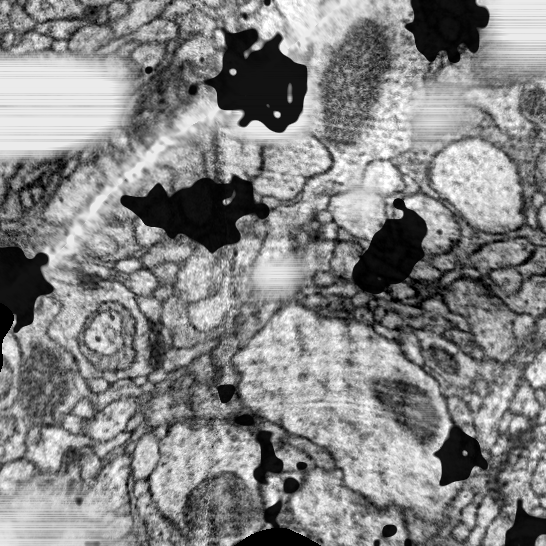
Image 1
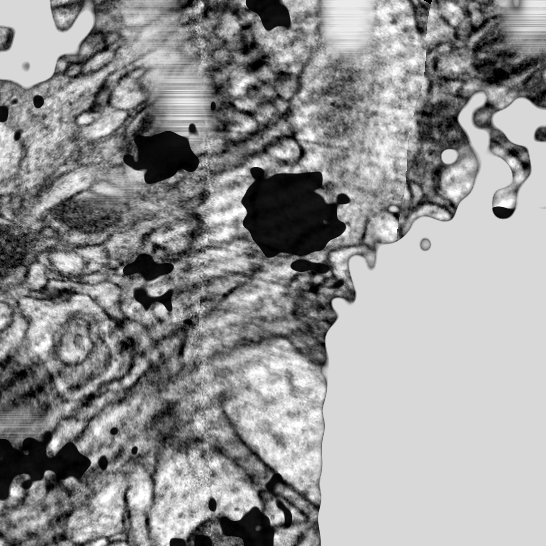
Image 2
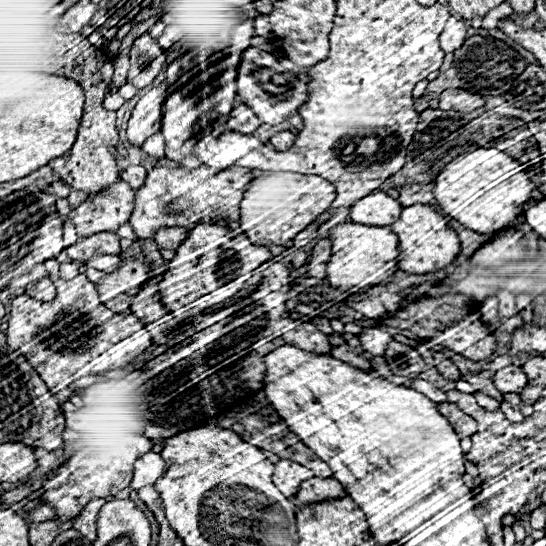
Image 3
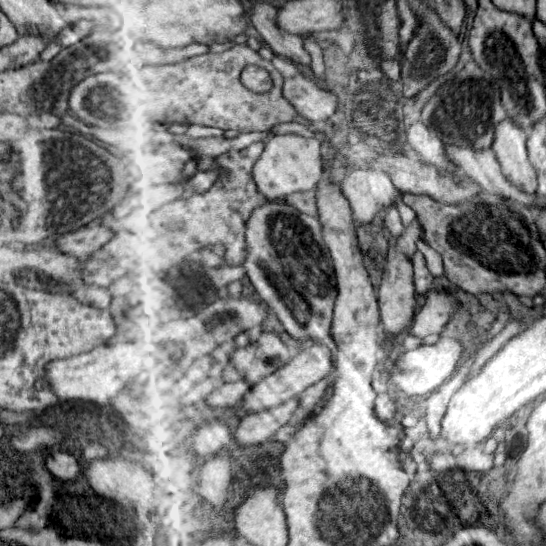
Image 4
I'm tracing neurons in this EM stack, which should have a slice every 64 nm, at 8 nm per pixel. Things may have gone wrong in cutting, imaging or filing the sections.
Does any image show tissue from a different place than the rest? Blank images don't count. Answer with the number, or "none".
4

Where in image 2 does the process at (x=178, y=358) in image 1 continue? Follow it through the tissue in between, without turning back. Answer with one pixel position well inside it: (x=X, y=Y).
(x=141, y=364)

